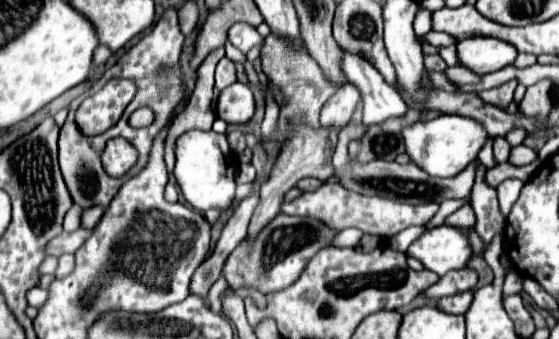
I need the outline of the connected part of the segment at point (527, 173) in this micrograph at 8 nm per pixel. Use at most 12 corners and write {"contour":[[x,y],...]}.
{"contour":[[540,158],[526,166],[504,162],[486,170],[484,182],[496,188],[506,178],[528,182]]}

